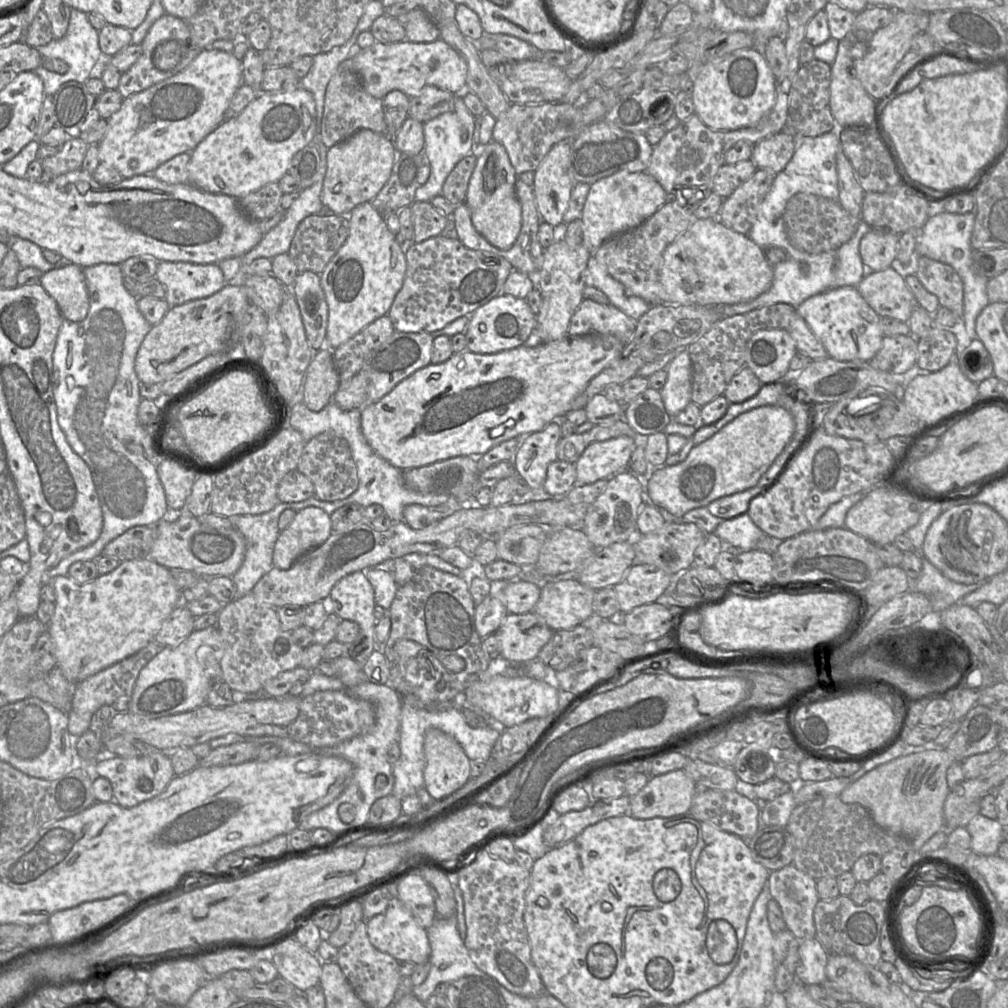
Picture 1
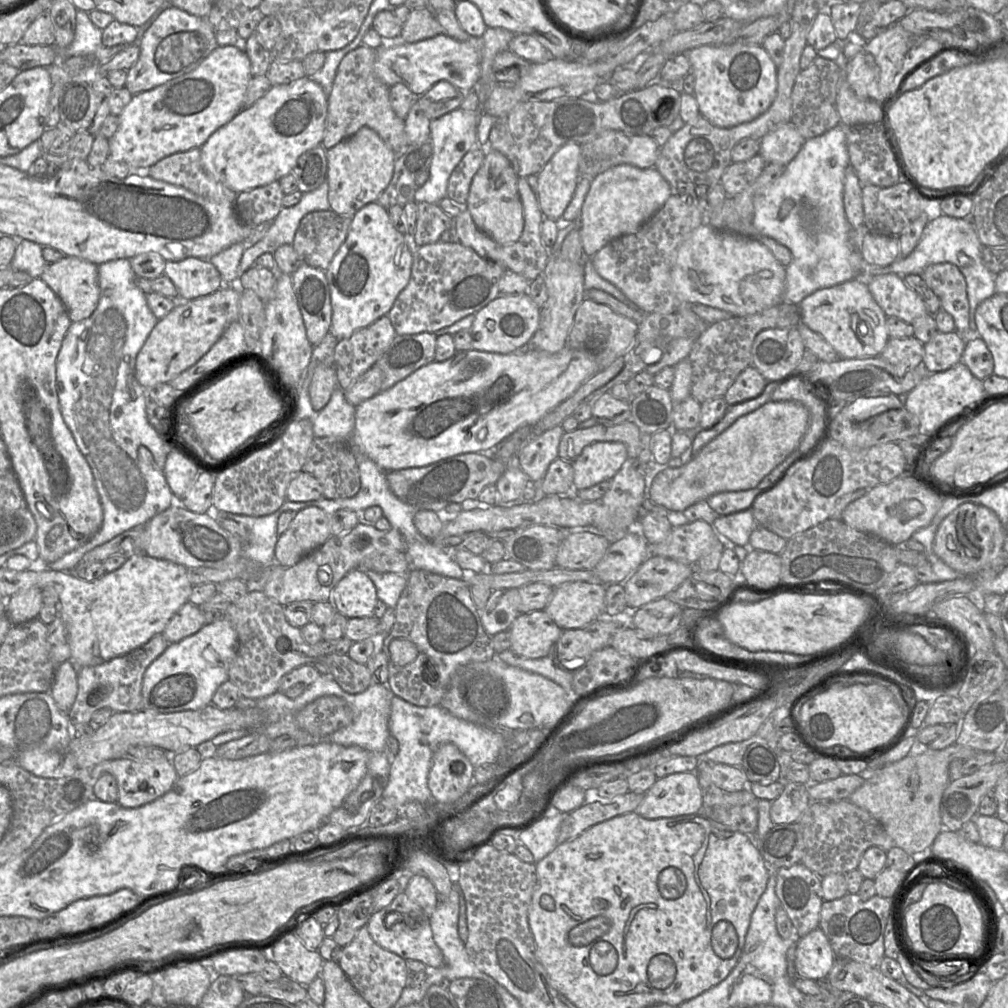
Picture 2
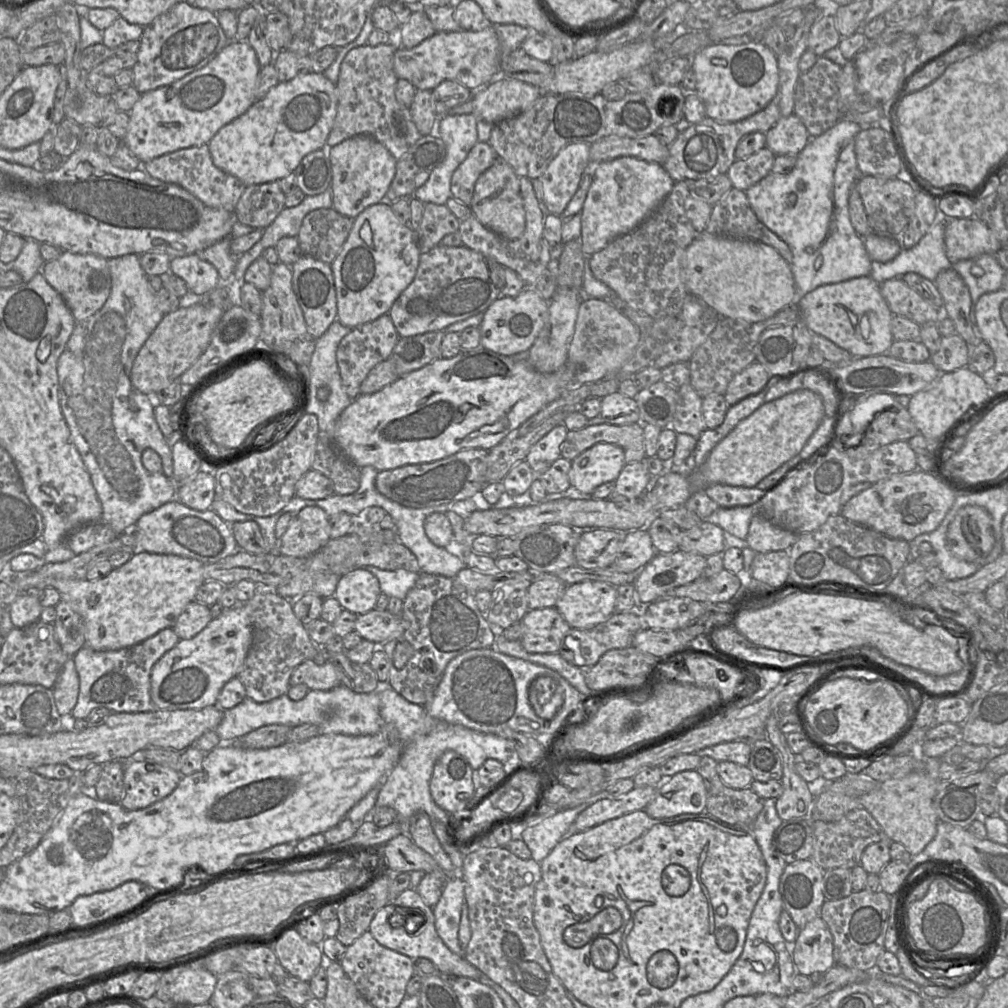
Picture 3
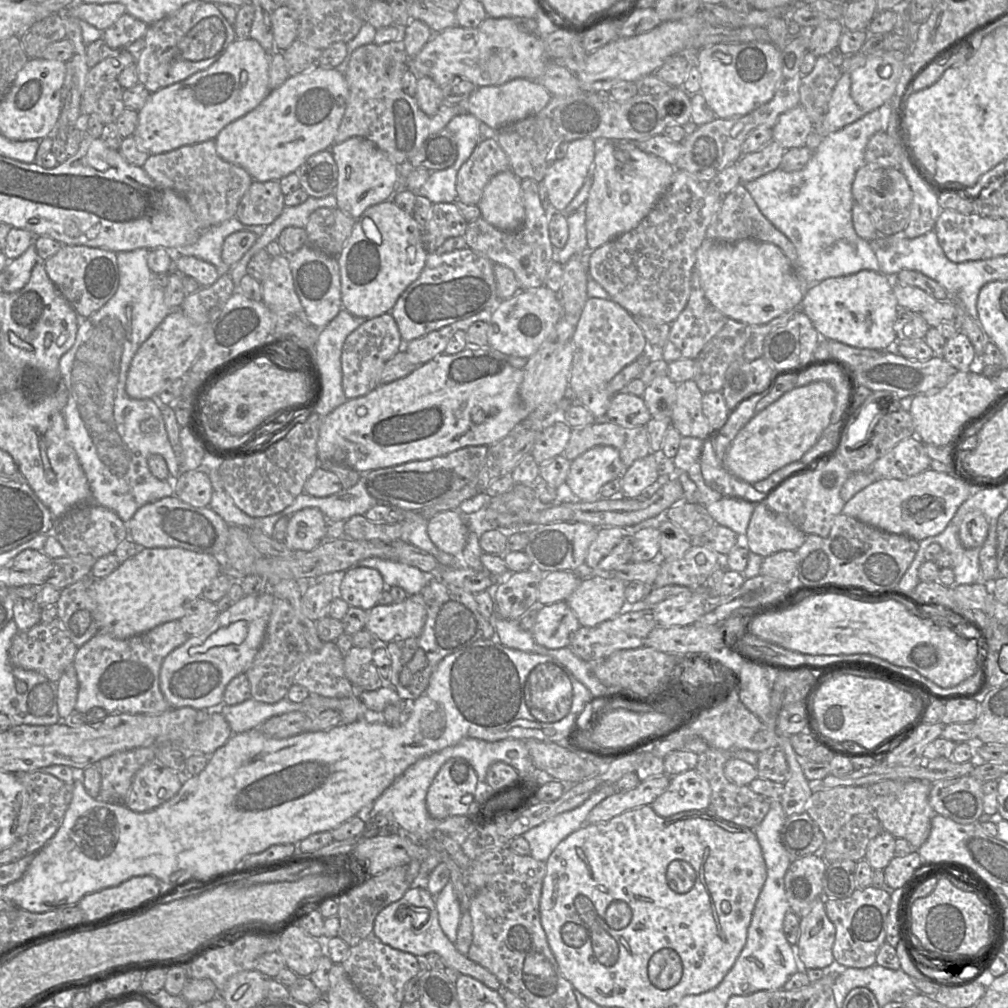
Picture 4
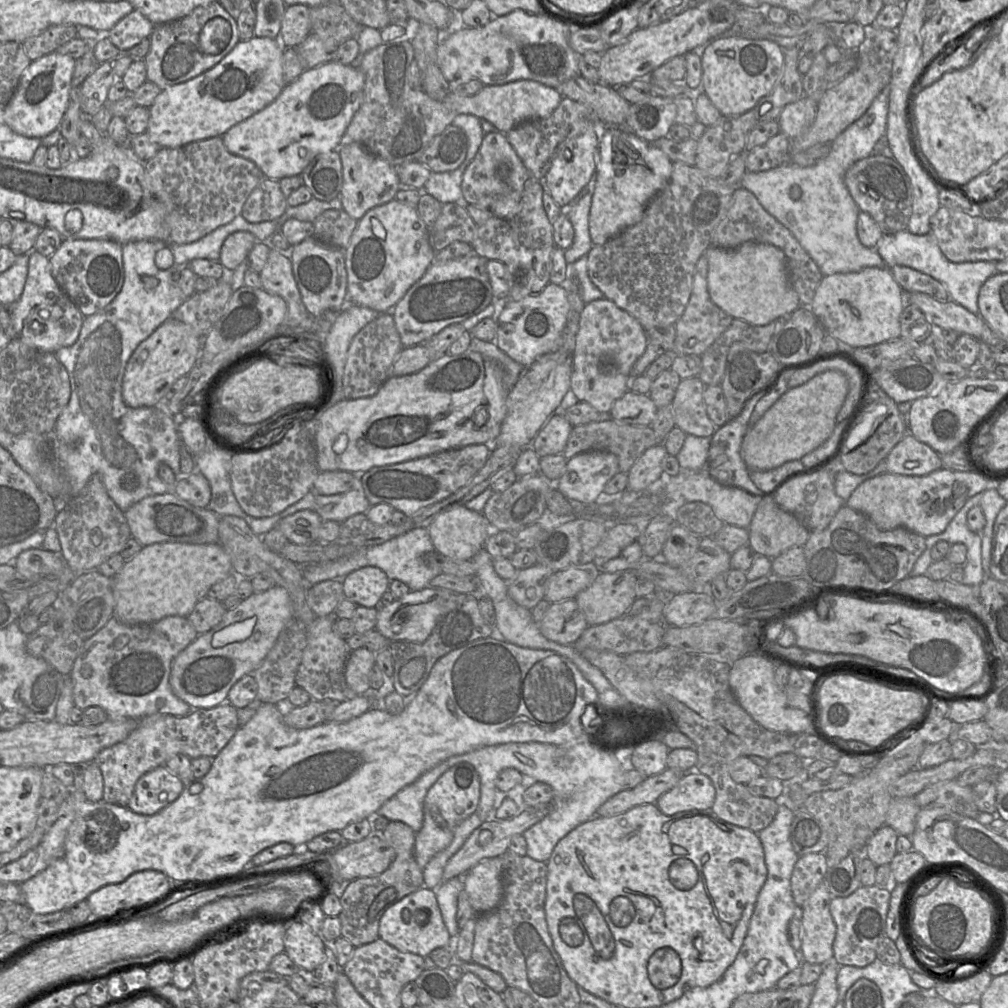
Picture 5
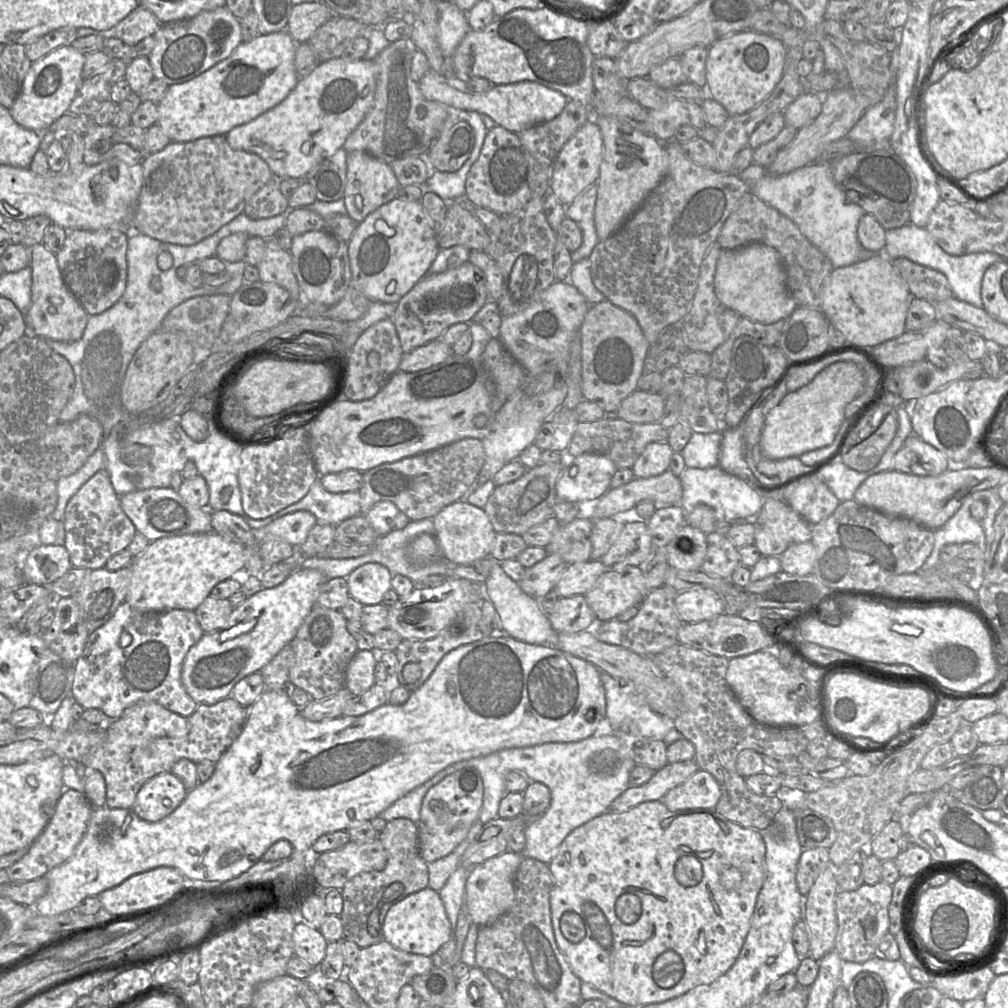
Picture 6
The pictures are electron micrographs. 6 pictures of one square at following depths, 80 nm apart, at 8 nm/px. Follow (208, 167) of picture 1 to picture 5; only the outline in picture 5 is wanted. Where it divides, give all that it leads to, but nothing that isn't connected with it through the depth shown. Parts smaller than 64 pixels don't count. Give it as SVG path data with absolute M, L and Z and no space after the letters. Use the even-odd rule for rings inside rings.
M329 61L305 71L287 84L279 96L263 110L231 127L223 136L229 152L254 162L265 178L280 180L300 176L318 155L331 152L339 145L348 125L363 100L365 76L360 67Z

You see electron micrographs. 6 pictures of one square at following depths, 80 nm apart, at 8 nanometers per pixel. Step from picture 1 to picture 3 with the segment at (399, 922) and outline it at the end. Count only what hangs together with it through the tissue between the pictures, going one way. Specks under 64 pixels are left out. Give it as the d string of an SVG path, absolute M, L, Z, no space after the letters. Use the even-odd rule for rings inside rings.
M407 888L402 891L393 901L380 908L374 915L369 931L373 937L384 947L409 956L410 958L422 957L433 962L439 972L453 974L459 977L468 977L474 980L485 975L477 967L468 962L465 957L453 953L443 942L435 928L435 916L433 907L428 906L415 888ZM396 907L404 907L412 910L412 913L405 916L403 925L391 924L390 917L395 914ZM414 913L424 916L424 922L415 927L416 917Z

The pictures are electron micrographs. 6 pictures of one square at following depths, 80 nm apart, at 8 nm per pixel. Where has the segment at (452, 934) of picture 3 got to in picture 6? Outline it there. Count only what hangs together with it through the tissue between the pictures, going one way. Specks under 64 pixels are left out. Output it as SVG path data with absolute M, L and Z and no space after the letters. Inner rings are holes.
M459 866L438 891L451 925L451 932L455 932L458 915L464 907L465 886L469 873L470 869Z

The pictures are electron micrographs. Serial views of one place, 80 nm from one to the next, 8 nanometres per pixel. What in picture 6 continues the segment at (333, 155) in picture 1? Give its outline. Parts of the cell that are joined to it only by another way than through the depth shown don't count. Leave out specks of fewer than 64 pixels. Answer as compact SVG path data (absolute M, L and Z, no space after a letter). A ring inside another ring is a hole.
M361 151L347 152L344 203L347 215L360 224L370 213L397 197L400 188L390 164Z

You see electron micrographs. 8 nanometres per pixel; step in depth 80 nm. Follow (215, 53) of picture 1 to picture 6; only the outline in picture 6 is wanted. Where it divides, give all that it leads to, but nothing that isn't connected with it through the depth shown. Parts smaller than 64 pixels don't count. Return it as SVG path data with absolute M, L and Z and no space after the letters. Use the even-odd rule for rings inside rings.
M286 30L270 33L267 35L259 34L251 41L242 42L228 58L224 59L223 61L220 61L207 71L198 75L197 77L180 84L170 85L167 89L165 97L157 104L158 105L157 125L160 126L162 131L165 133L166 136L169 137L171 142L185 143L198 140L204 137L226 136L226 134L229 133L233 128L254 120L258 116L262 115L263 113L280 104L295 88L295 86L299 81L299 76L296 72L294 63L296 48L297 43Z

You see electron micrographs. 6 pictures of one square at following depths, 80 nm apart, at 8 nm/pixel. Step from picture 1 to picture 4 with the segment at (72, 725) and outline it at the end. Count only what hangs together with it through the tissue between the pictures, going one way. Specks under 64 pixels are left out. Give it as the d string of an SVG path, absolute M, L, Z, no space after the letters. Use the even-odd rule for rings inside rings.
M179 620L122 640L98 632L78 648L73 660L78 679L75 710L82 714L94 707L101 707L108 714L160 714L167 711L171 707L160 689L161 665L167 655L188 639Z

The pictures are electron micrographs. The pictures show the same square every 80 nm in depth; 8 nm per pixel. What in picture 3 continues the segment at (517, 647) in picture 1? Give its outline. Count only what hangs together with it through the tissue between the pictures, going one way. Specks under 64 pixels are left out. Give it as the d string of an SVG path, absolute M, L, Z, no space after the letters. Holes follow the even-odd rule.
M556 607L530 609L522 618L520 642L529 653L557 653L564 636L572 629Z

